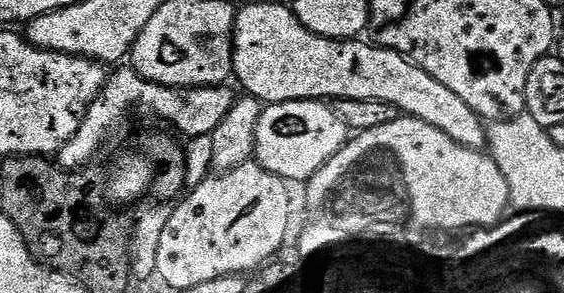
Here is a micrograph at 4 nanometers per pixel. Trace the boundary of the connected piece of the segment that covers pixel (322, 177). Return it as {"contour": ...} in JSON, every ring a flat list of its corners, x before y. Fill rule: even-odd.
{"contour":[[406,115,393,119,393,123,373,127,373,131,354,134,343,149,337,151,337,155,326,161,306,182,308,206,324,204,323,193,327,193,327,189,331,189,331,181,343,173,343,165,351,165,355,157,363,157,363,153,367,153,367,149,375,149,375,145,387,145,387,149,395,149,395,153,399,153,399,161,403,161,403,169,407,169,407,181,411,181,411,197,415,200,415,213,419,213,419,221,431,221,431,225,475,223,479,227,492,227,504,220,506,213,503,212,511,205,511,192,505,175,501,175,501,167,497,167,486,152,466,149,461,143,449,139,445,131,437,131,437,127,429,127,429,123]]}

